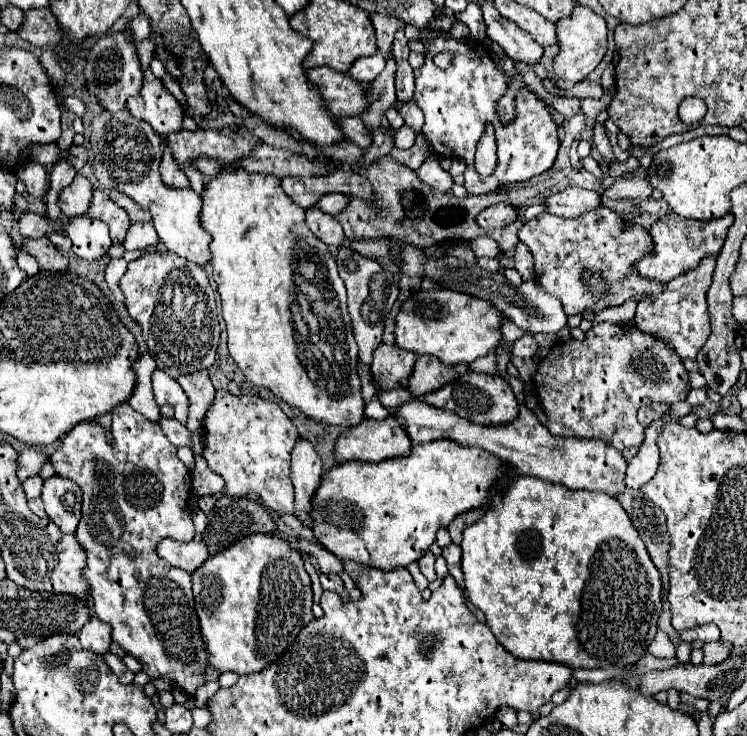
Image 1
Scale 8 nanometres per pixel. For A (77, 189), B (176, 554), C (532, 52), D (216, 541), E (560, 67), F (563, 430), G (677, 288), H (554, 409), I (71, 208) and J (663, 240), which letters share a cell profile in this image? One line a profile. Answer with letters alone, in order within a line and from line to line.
A I
B
C
D
E
F H
G
J

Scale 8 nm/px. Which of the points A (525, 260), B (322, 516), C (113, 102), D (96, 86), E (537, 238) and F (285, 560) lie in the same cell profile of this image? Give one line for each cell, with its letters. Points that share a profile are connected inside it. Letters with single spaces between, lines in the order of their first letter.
A
B
C D
E
F

